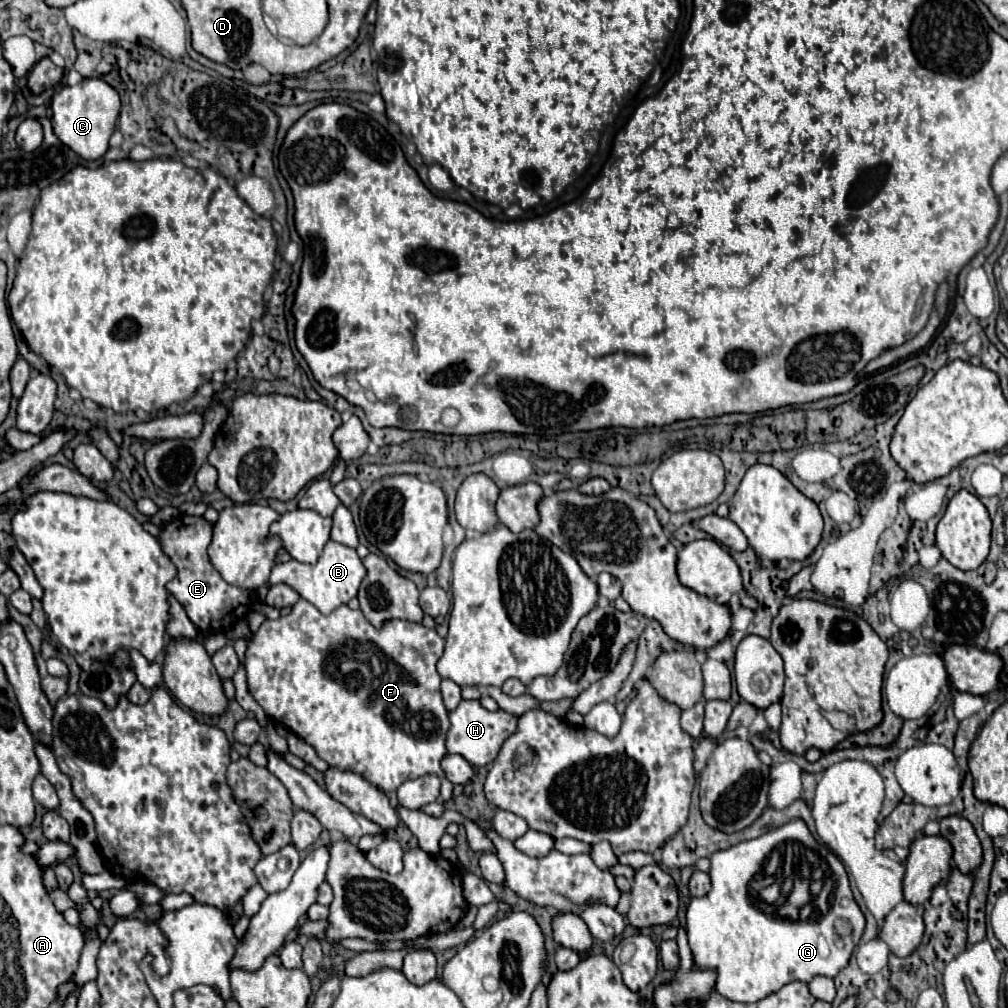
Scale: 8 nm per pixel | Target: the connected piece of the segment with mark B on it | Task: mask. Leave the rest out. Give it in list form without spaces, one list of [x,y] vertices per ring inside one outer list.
[[[329,541],[325,545],[323,555],[319,557],[317,565],[307,565],[307,563],[299,563],[295,559],[289,559],[285,563],[277,563],[271,571],[271,585],[275,583],[285,583],[289,587],[293,587],[303,599],[307,599],[309,603],[313,603],[321,613],[331,613],[333,609],[337,609],[339,605],[347,603],[349,599],[353,599],[359,591],[359,585],[363,581],[363,577],[367,575],[367,569],[363,567],[359,555],[355,549],[345,547],[341,543]]]

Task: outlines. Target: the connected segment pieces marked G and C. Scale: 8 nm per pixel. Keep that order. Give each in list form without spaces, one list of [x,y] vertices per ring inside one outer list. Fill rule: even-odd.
[[[793,819],[757,839],[717,851],[711,857],[709,877],[711,891],[705,897],[693,897],[691,905],[687,907],[687,937],[695,967],[717,969],[719,975],[715,991],[731,1001],[755,1003],[791,981],[809,983],[817,975],[835,977],[847,967],[851,953],[865,931],[865,915],[853,899],[843,863],[825,845],[813,839],[803,819]],[[787,841],[797,841],[815,851],[831,869],[831,877],[835,881],[833,903],[819,921],[783,919],[773,911],[773,907],[763,903],[759,895],[761,889],[755,889],[755,879],[761,879],[767,859],[781,843]],[[835,919],[845,919],[851,933],[843,937],[837,935]]]
[[[83,79],[77,85],[65,85],[51,101],[53,131],[83,159],[99,159],[109,147],[109,137],[115,131],[121,101],[119,93],[103,79]]]

